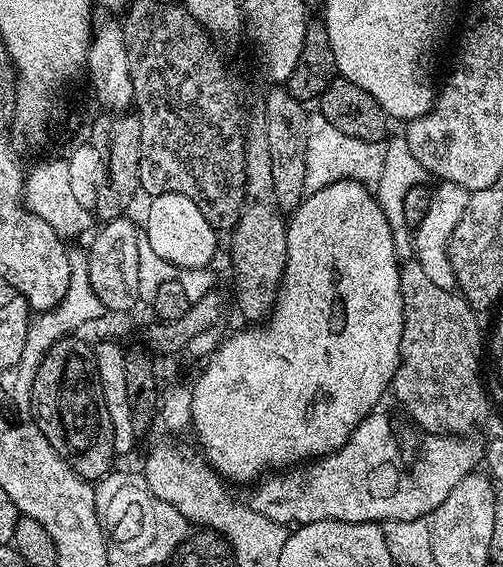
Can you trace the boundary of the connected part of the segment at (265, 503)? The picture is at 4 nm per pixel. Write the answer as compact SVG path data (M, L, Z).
M374 411L368 417L363 419L363 423L359 423L359 427L355 427L355 431L347 439L347 443L343 443L343 447L339 447L335 452L328 453L327 456L314 460L308 466L309 473L293 473L297 471L273 471L264 479L258 480L252 486L253 498L248 499L247 505L255 512L262 513L269 519L273 519L275 523L283 524L288 527L296 527L306 525L307 523L319 523L320 521L371 521L374 523L391 522L415 522L424 520L436 510L444 499L447 499L451 491L455 489L456 484L471 472L476 472L482 464L485 455L485 445L482 442L472 441L472 436L469 435L429 435L424 439L425 442L421 445L421 458L419 458L411 469L411 473L403 473L401 465L401 453L397 450L397 437L393 434L393 425L387 418L381 414L381 411Z

